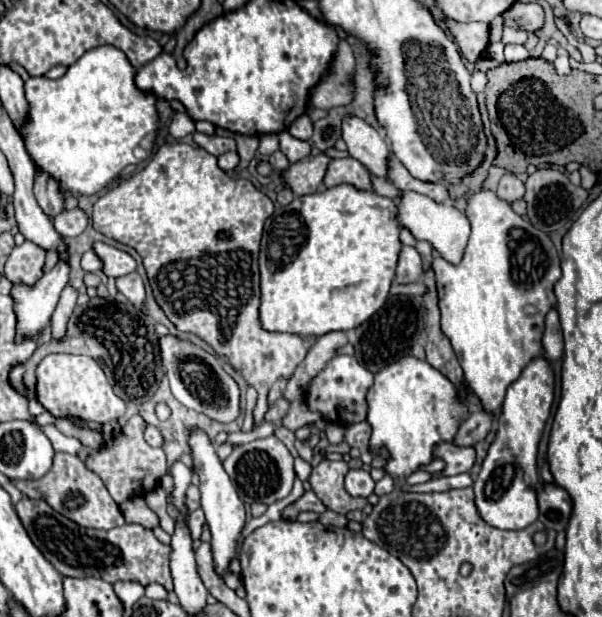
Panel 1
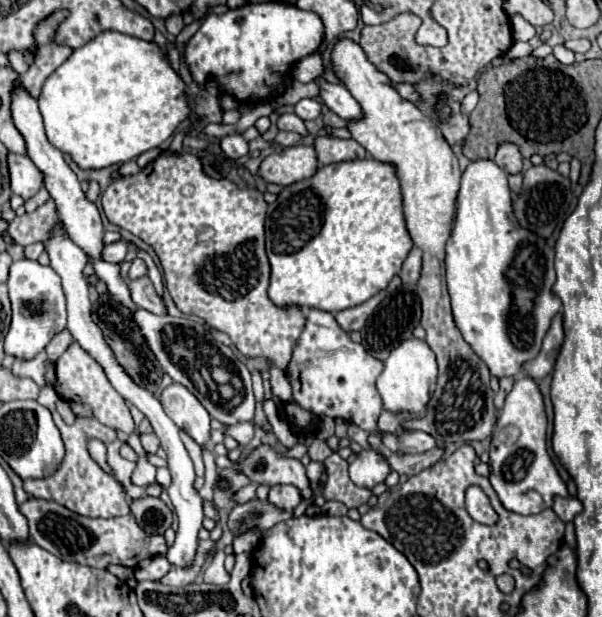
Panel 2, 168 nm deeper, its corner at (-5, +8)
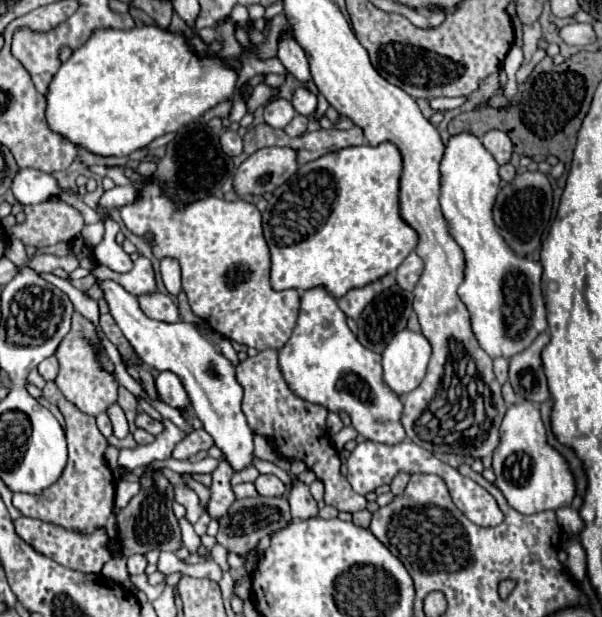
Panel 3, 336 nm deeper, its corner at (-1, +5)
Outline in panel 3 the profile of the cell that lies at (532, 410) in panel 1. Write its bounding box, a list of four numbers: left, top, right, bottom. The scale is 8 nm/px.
[492,401,576,515]

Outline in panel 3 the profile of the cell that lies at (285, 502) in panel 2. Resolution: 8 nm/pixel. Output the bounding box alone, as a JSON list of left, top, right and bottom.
[254,475,286,497]

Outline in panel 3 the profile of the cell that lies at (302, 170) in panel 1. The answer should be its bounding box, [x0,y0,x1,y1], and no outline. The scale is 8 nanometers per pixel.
[234,147,298,195]

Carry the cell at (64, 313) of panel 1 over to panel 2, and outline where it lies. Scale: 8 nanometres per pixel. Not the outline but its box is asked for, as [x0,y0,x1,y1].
[46,330,72,364]

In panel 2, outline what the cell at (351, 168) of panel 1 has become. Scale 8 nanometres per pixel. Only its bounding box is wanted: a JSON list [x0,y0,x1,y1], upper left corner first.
[314,134,366,164]

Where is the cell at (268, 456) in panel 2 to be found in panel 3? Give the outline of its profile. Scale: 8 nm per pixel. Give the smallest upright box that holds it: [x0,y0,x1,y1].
[288,479,318,519]

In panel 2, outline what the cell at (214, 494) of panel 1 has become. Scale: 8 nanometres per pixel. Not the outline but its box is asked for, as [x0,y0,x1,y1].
[160,382,210,446]

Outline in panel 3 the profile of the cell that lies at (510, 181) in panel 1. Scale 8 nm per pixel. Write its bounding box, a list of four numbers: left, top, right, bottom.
[482,131,512,165]

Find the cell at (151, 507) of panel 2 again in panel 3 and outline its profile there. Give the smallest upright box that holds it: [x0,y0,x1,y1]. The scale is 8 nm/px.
[118,473,180,555]

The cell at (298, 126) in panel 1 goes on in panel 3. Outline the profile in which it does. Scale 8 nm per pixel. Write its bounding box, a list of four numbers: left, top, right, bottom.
[292,87,316,117]

